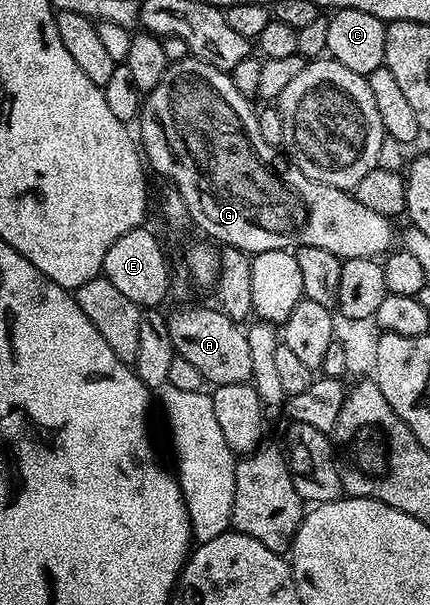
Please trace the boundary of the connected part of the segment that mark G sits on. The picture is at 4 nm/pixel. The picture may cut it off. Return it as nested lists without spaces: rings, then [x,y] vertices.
[[[179,57],[174,61],[168,62],[161,81],[157,81],[155,88],[142,100],[141,110],[137,116],[137,128],[139,127],[137,139],[141,144],[142,154],[145,156],[150,170],[152,167],[157,174],[164,175],[171,182],[168,184],[174,190],[181,193],[181,197],[187,206],[187,211],[190,213],[192,224],[207,233],[209,235],[207,237],[211,238],[214,242],[221,241],[220,244],[235,247],[239,251],[245,251],[249,255],[256,255],[261,252],[313,247],[328,249],[328,251],[338,256],[340,260],[367,259],[382,256],[392,246],[392,244],[390,245],[391,231],[387,228],[387,223],[389,223],[388,216],[373,213],[373,209],[367,209],[365,205],[361,205],[355,199],[354,194],[347,192],[342,187],[327,187],[324,183],[318,183],[309,177],[305,177],[305,173],[301,173],[301,169],[297,169],[280,148],[269,145],[269,141],[265,141],[265,137],[261,137],[259,117],[256,108],[251,108],[251,103],[252,100],[248,96],[243,95],[241,89],[237,89],[237,85],[233,85],[228,72],[217,69],[213,65],[209,65],[205,61],[194,57]]]

